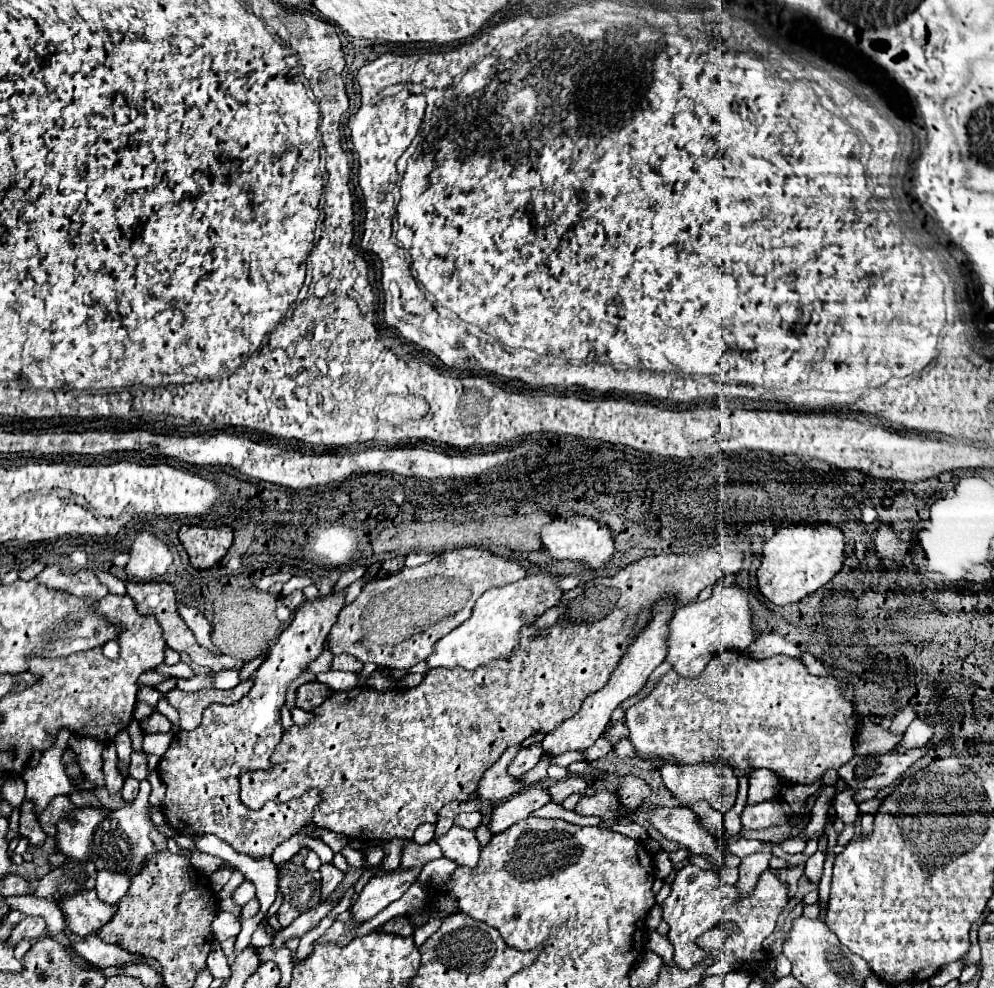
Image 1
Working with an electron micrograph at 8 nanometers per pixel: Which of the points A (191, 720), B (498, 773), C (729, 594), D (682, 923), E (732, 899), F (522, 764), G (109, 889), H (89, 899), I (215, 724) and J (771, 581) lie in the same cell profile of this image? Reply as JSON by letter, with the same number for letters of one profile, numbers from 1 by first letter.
{"A":1,"B":2,"C":3,"D":4,"E":4,"F":5,"G":6,"H":7,"I":8,"J":9}

